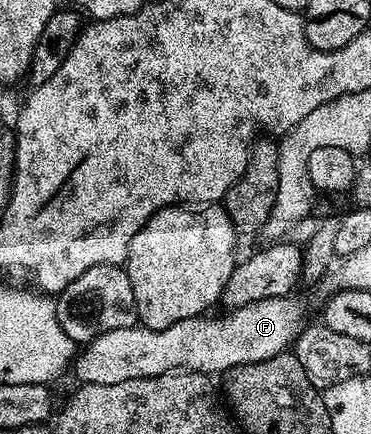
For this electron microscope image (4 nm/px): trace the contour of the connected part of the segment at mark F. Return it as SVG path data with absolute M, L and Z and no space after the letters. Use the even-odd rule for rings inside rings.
M296 295L262 299L258 303L250 303L237 309L228 309L225 314L225 317L201 315L190 319L182 319L165 329L133 327L119 329L118 331L106 331L87 342L77 352L74 358L77 382L86 385L126 383L126 379L146 379L147 377L157 377L163 373L175 373L177 371L220 375L239 365L258 363L285 352L300 336L300 330L306 324L304 309L300 306L300 301L296 298Z

